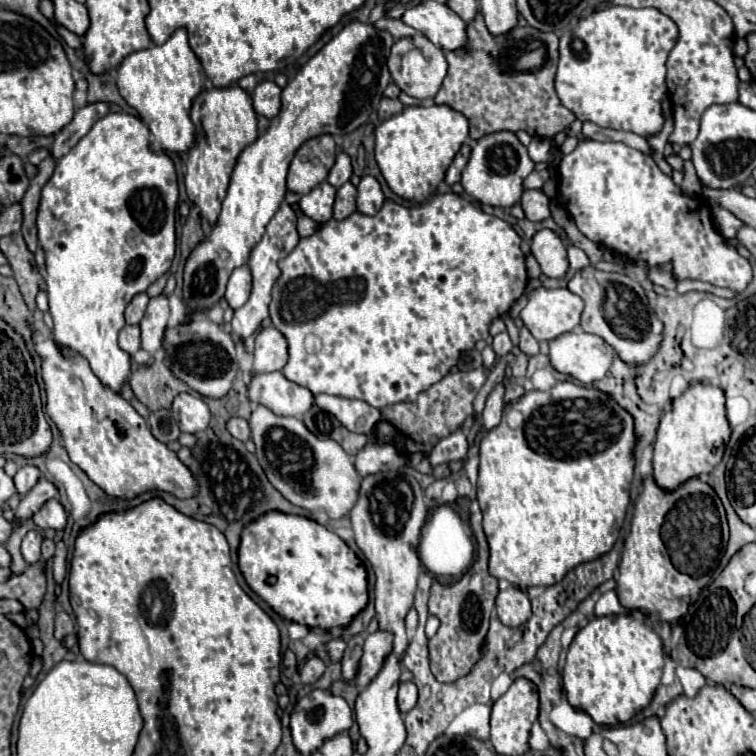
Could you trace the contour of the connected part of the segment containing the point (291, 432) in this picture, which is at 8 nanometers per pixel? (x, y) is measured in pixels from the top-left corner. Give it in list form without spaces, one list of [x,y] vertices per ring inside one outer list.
[[[258,406],[252,412],[250,430],[256,444],[256,458],[266,478],[288,502],[306,508],[308,512],[326,510],[334,520],[352,510],[358,500],[362,480],[340,444],[316,438],[300,420],[276,416],[266,406]]]

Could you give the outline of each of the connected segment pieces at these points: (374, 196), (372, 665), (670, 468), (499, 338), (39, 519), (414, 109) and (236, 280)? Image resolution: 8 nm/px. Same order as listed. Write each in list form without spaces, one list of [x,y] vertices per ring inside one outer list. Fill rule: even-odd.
[[[362,176],[358,184],[358,212],[376,214],[384,202],[380,182],[374,176]]]
[[[378,630],[366,638],[364,654],[358,662],[358,674],[352,680],[352,684],[364,688],[366,684],[370,684],[370,680],[374,680],[374,676],[380,672],[380,668],[384,664],[384,658],[390,652],[390,644],[392,644],[390,632]]]
[[[694,382],[688,390],[674,398],[670,410],[664,412],[658,436],[654,442],[654,480],[658,486],[670,490],[678,488],[682,480],[712,472],[722,460],[726,442],[730,438],[730,426],[724,408],[724,392],[718,386]]]
[[[506,332],[496,334],[496,336],[494,336],[494,342],[492,342],[492,348],[494,348],[496,356],[504,356],[504,354],[508,354],[508,352],[512,350],[512,340],[510,340],[510,336],[508,336]]]
[[[48,500],[34,516],[32,520],[40,526],[40,528],[52,528],[52,530],[62,530],[66,526],[68,514],[64,510],[64,506],[58,500]]]
[[[446,104],[404,106],[400,114],[390,116],[376,128],[376,162],[388,186],[398,196],[422,202],[436,192],[468,134],[468,118]]]
[[[240,266],[240,268],[236,268],[236,270],[230,274],[230,280],[228,280],[224,298],[228,300],[230,308],[236,310],[236,308],[240,308],[240,306],[250,298],[250,290],[252,290],[250,268],[248,268],[248,266]]]

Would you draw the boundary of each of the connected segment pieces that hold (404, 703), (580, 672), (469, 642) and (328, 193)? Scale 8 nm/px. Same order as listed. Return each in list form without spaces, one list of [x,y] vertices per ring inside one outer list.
[[[400,682],[400,692],[398,692],[398,708],[400,712],[408,712],[414,708],[418,700],[418,688],[414,682]]]
[[[644,612],[594,616],[578,630],[568,648],[562,668],[566,698],[574,708],[590,714],[600,726],[624,724],[650,704],[662,678],[664,658],[662,640],[656,630],[646,624]]]
[[[472,516],[470,524],[478,542],[478,556],[474,564],[454,584],[440,584],[438,580],[434,580],[430,588],[428,612],[440,620],[440,628],[428,642],[428,656],[430,670],[434,672],[434,678],[438,682],[456,682],[458,678],[464,678],[482,658],[482,648],[486,644],[490,628],[490,616],[498,594],[498,580],[488,574],[488,544],[482,532],[482,522],[474,520]]]
[[[320,182],[316,188],[312,188],[308,194],[300,198],[300,210],[312,218],[318,224],[324,224],[332,218],[332,206],[334,206],[336,188],[328,182]]]

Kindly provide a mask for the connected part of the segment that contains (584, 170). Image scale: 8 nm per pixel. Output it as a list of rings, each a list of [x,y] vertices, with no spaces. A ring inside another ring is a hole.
[[[584,138],[570,154],[562,156],[558,164],[558,174],[560,174],[560,194],[564,198],[564,204],[570,210],[580,232],[592,242],[616,250],[628,260],[644,260],[650,268],[672,262],[678,280],[694,278],[694,280],[710,282],[712,286],[730,288],[734,292],[744,290],[752,280],[750,262],[736,252],[734,248],[736,240],[730,242],[732,246],[726,246],[724,238],[716,232],[714,222],[710,218],[710,206],[706,204],[706,200],[684,196],[682,190],[672,182],[672,178],[662,174],[662,170],[656,166],[656,162],[650,156],[622,142],[596,142]]]

